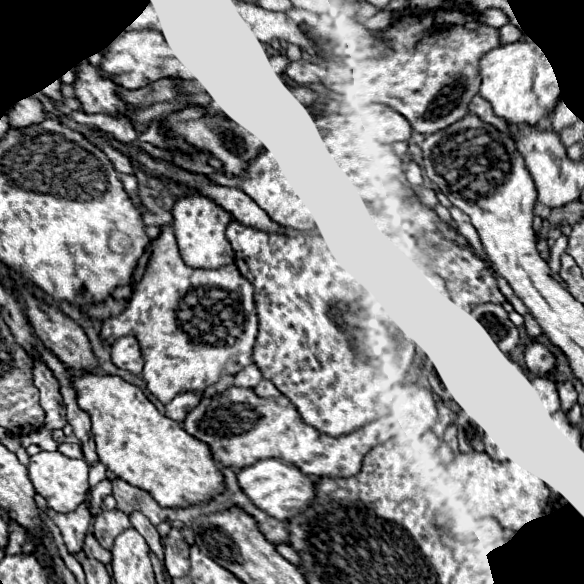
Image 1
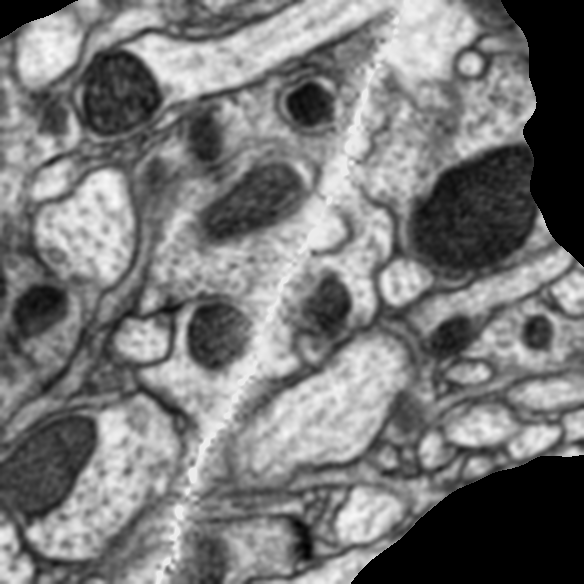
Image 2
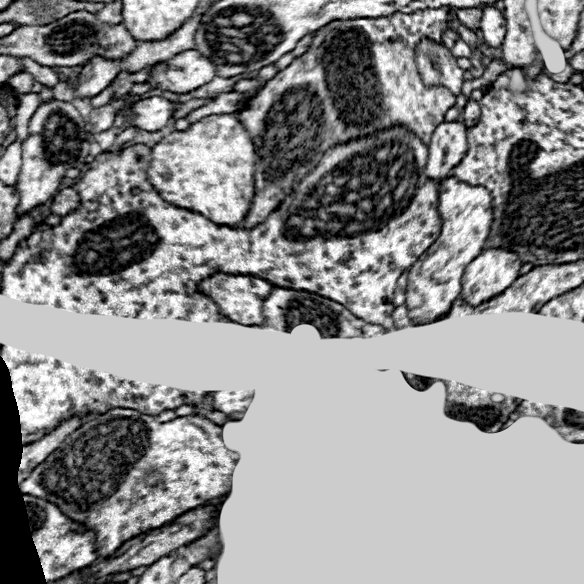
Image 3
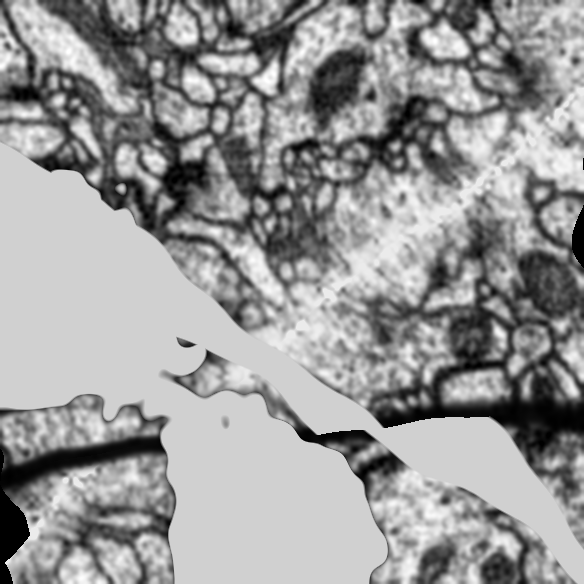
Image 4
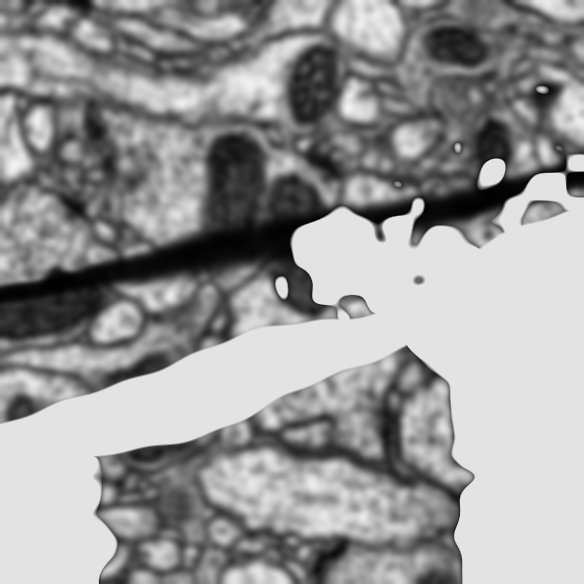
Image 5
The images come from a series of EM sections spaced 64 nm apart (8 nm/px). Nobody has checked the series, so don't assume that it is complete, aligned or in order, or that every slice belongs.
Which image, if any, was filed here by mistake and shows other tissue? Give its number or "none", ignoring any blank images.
4

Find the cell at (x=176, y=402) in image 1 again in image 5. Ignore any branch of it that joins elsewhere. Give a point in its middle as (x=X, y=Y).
(x=234, y=432)

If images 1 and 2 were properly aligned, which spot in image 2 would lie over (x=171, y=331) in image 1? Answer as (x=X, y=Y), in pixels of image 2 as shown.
(x=224, y=374)

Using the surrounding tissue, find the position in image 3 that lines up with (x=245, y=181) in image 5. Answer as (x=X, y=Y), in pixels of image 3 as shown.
(x=345, y=68)

